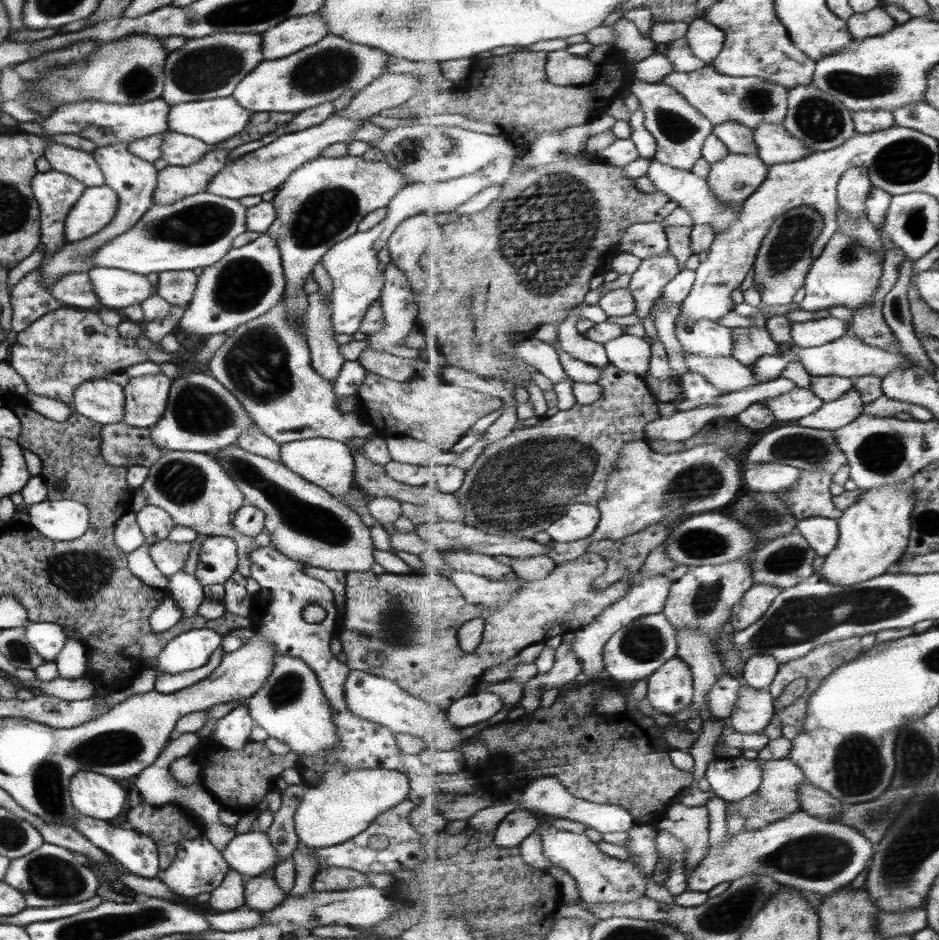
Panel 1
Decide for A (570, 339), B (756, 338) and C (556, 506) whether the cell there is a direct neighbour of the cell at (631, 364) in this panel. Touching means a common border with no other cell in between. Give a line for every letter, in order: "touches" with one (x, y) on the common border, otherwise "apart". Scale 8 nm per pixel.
A: touches (607, 353)
B: apart
C: touches (626, 370)

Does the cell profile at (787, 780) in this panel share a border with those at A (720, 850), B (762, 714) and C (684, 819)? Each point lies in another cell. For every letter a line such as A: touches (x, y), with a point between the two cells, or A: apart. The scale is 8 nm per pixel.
A: touches (771, 822)
B: apart
C: apart

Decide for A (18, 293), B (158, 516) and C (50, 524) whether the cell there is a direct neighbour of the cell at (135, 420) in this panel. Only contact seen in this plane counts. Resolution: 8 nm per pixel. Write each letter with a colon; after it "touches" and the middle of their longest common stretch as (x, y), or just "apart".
A: apart
B: apart
C: apart

